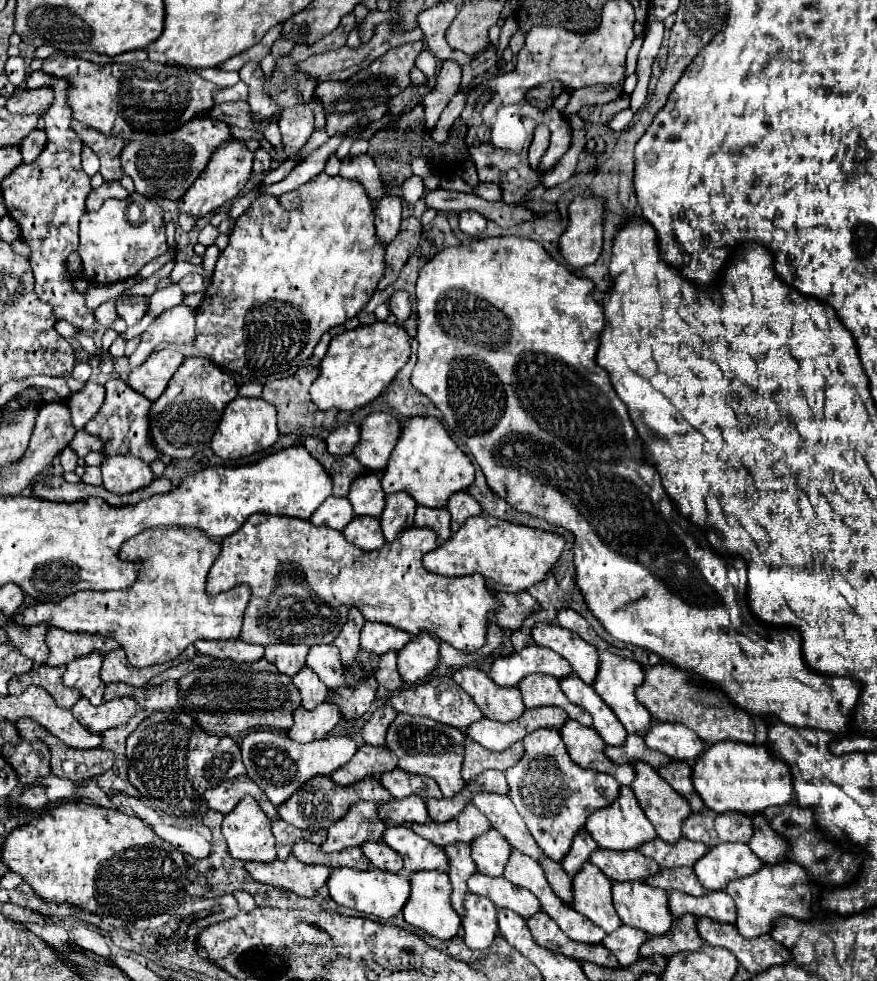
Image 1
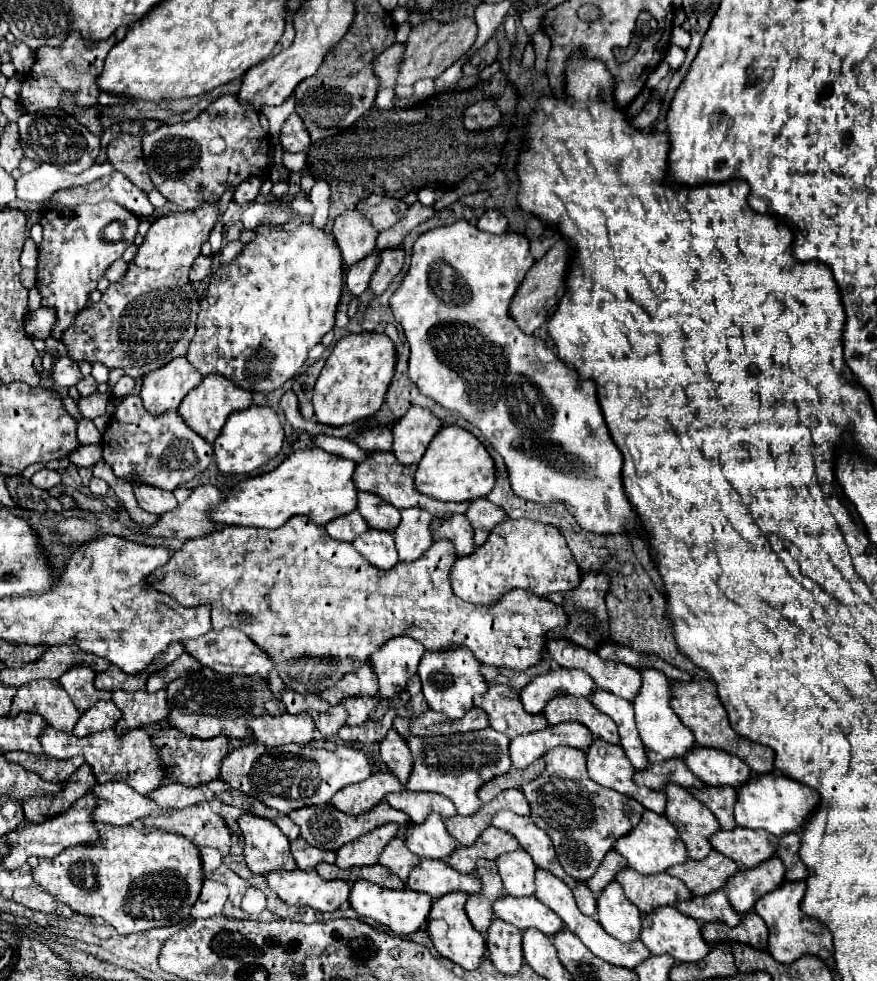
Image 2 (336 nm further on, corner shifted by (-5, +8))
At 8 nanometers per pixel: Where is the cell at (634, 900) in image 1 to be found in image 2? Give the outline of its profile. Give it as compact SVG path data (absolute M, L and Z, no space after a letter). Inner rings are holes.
M658 906L656 910L642 912L640 918L640 940L652 954L670 954L676 962L698 962L710 950L700 934L700 924L686 914L680 914L676 906Z

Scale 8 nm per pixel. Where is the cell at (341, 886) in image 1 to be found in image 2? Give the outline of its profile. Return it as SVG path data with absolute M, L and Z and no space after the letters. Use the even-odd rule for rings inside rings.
M356 880L352 884L352 890L350 890L350 906L360 916L372 918L378 924L388 926L398 936L406 936L406 934L416 932L426 922L430 904L432 904L432 896L428 896L424 892L416 892L416 890L408 890L408 888L390 890L390 888L382 888L378 884L372 884L368 880Z

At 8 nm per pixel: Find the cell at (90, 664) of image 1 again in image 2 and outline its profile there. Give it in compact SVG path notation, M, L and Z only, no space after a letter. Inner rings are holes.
M72 666L58 680L80 712L92 708L100 700L112 698L110 690L98 690L94 686L94 676L96 676L96 672L88 666Z

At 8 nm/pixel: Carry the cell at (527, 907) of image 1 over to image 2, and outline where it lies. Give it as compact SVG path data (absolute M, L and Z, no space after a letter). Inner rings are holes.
M504 894L494 902L492 908L496 918L514 924L518 930L538 928L546 936L554 936L562 928L560 918L556 918L556 914L552 914L552 910L548 910L548 906L544 906L534 896L514 898L510 894Z

